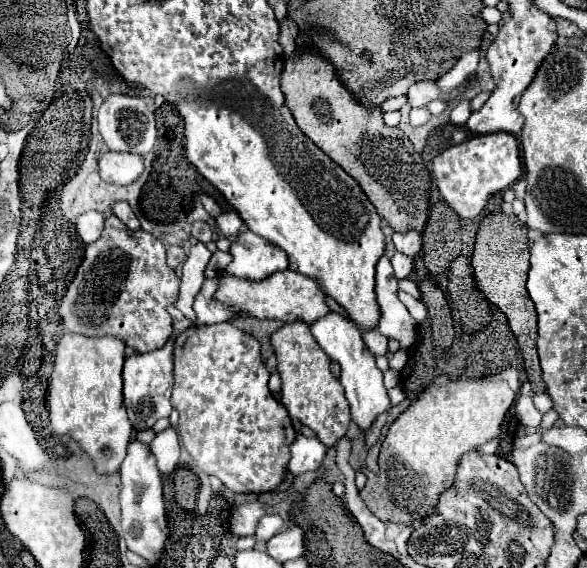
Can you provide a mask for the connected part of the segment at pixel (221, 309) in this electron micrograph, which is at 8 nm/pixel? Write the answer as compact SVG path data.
M220 273L212 279L206 279L202 283L202 289L198 291L196 295L196 303L194 303L194 311L198 315L198 325L212 325L212 323L218 323L218 321L230 321L234 319L234 311L224 305L224 303L218 303L214 299L214 291L220 283Z

